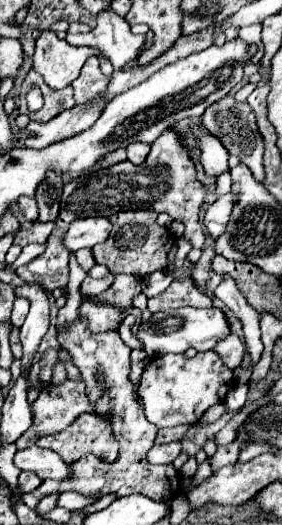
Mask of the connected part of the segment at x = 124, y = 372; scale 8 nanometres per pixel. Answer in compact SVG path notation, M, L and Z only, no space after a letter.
M77 317L75 325L57 337L61 347L65 347L71 353L73 365L79 367L83 381L87 383L87 399L95 405L95 411L101 417L107 417L111 421L111 429L115 433L115 439L119 443L119 457L115 463L99 463L91 455L81 457L71 469L75 469L75 477L71 481L43 481L41 487L37 487L31 493L23 495L23 503L27 503L31 509L51 493L63 493L63 491L77 491L81 495L109 495L115 493L117 497L129 495L129 493L141 493L145 497L151 497L159 503L167 503L173 499L173 481L175 481L175 495L181 493L181 475L173 465L151 465L147 463L147 451L153 447L157 427L151 425L143 413L143 407L137 397L137 385L131 381L131 361L129 353L131 349L121 341L119 333L101 333L91 335L87 331L87 323Z

